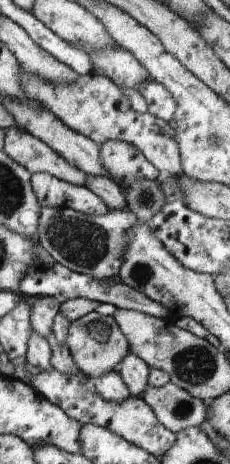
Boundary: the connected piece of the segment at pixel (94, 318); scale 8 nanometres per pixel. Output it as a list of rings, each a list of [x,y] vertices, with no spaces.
[[[98,312],[88,313],[70,325],[67,345],[77,367],[91,379],[119,370],[125,356],[131,352],[128,337],[118,324],[116,316],[104,316]]]

